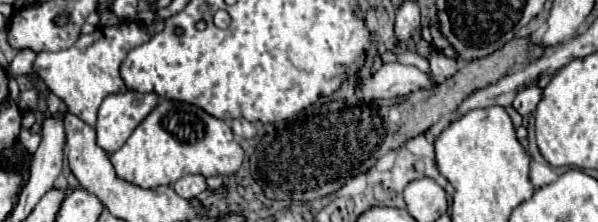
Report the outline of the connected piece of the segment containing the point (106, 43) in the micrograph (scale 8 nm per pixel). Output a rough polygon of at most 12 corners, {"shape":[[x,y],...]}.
{"shape":[[138,21],[98,27],[38,53],[34,73],[70,113],[96,125],[124,93],[120,63],[150,39]]}

